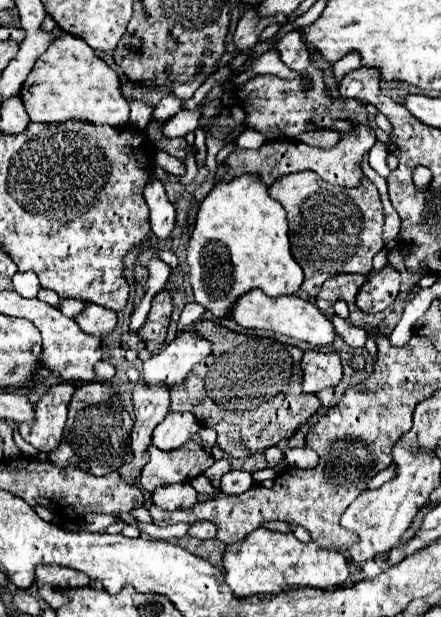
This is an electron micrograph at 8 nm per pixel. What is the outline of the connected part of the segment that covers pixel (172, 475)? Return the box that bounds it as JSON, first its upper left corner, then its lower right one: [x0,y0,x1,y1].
[140,440,214,493]

